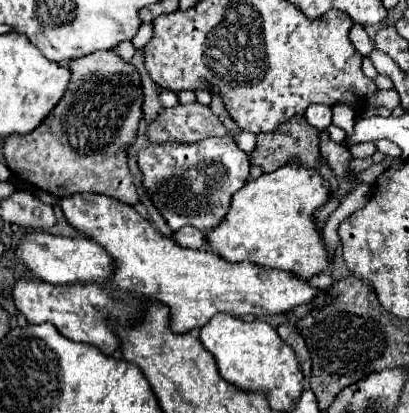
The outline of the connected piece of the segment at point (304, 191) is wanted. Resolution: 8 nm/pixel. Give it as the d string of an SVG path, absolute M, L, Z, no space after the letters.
M295 162L283 168L277 168L275 172L261 174L257 180L247 180L245 186L239 192L235 192L231 200L233 204L223 224L217 230L211 230L211 234L207 234L209 248L229 262L247 260L247 262L269 266L269 268L279 268L301 278L311 278L315 274L321 274L331 264L331 260L329 260L329 252L325 248L323 236L315 226L315 212L323 204L327 204L329 194L331 194L331 184L319 172L307 170Z

